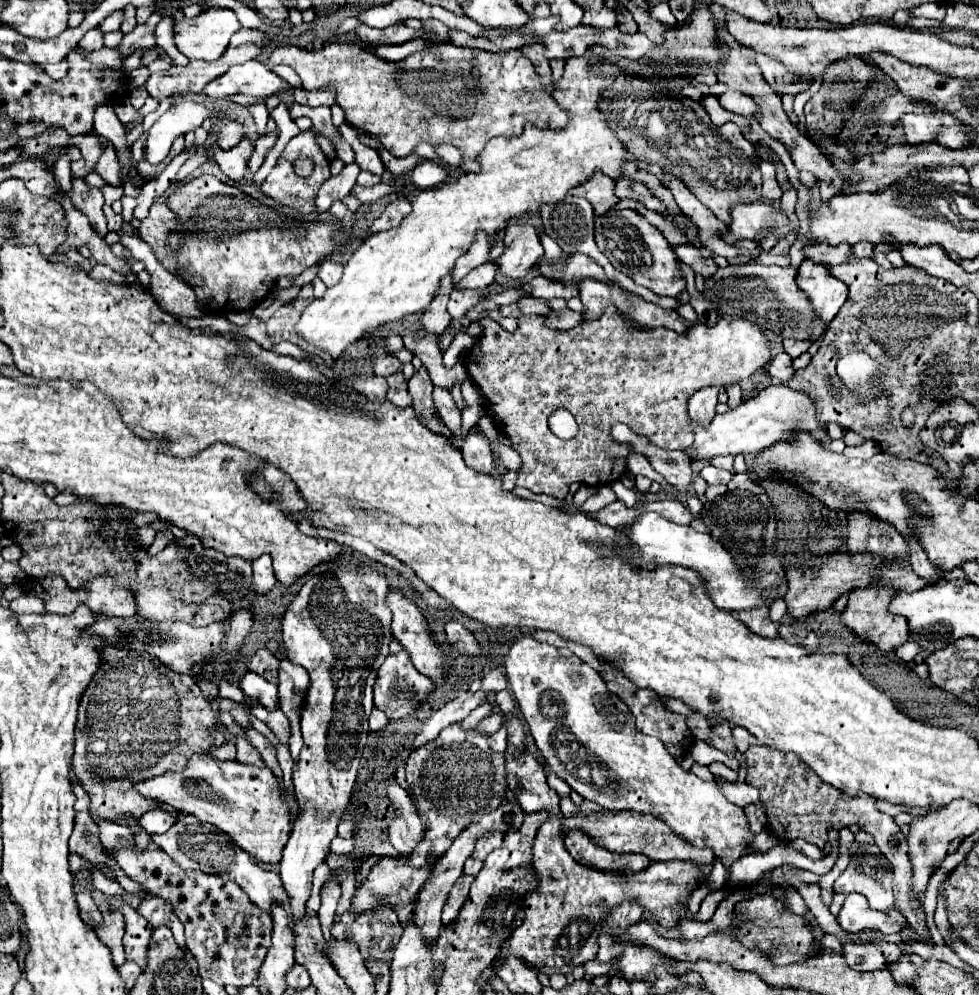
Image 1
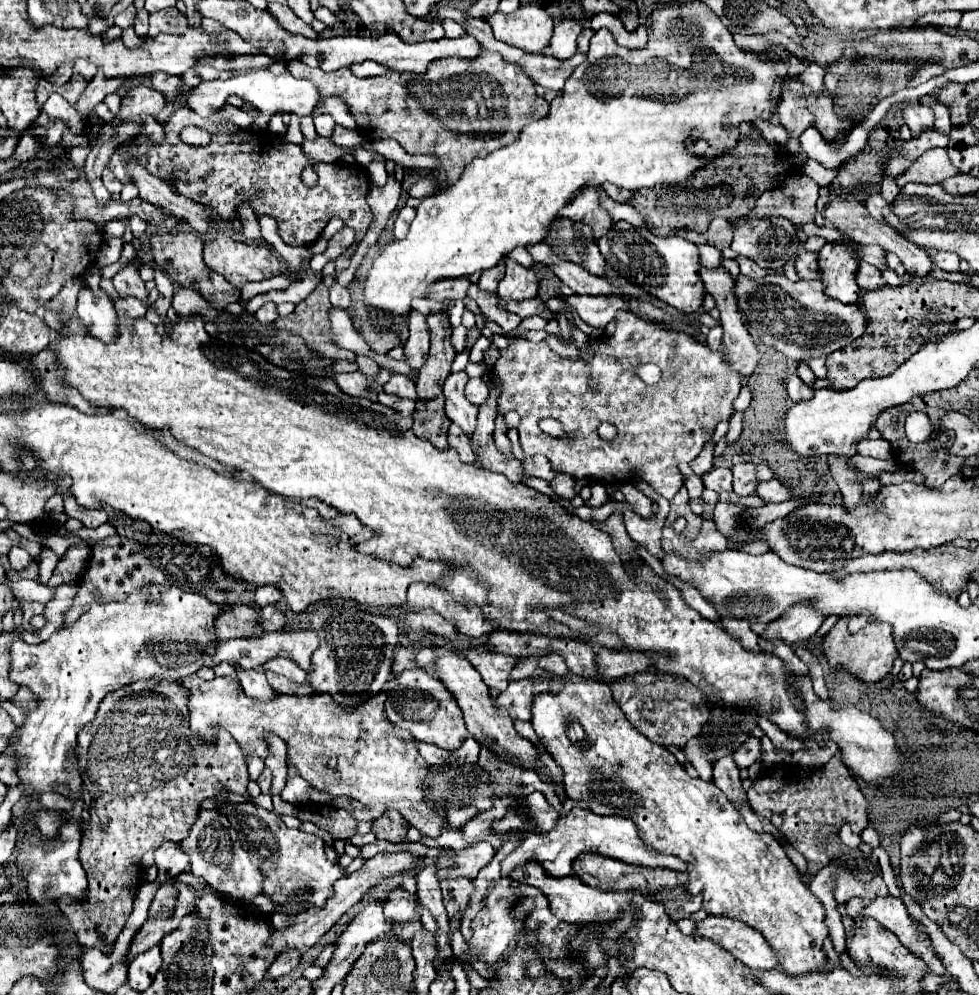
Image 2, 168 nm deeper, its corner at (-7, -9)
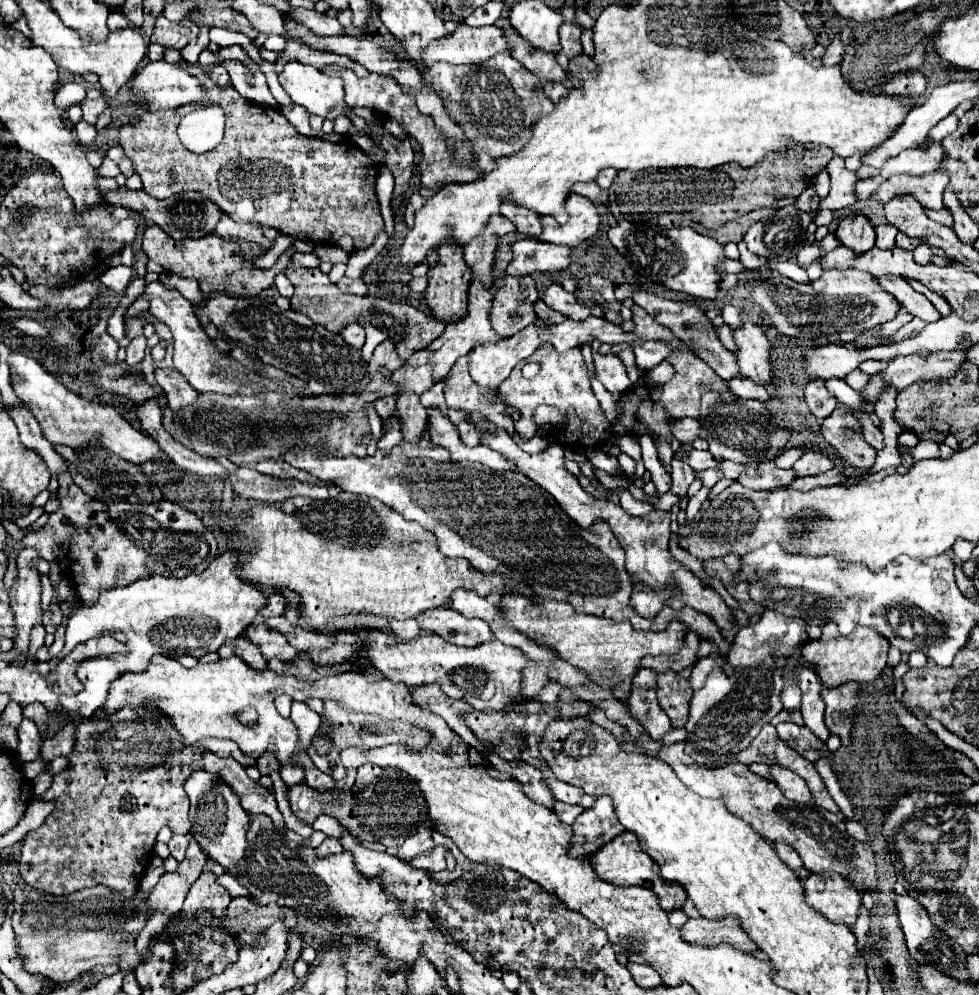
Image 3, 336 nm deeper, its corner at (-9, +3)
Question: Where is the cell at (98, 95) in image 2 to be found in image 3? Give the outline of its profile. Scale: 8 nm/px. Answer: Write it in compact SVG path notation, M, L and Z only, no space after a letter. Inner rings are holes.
M67 83L55 91L55 105L59 111L67 111L71 105L79 105L85 99L85 93L87 91L81 87L81 83Z

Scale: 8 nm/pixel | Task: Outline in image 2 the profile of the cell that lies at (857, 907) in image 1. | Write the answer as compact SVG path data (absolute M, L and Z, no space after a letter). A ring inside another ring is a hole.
M877 897L875 901L867 903L867 907L861 911L865 917L873 917L883 925L887 931L897 935L903 947L907 947L915 957L923 959L931 973L935 975L947 975L947 969L943 967L941 959L937 957L933 943L925 931L925 927L913 919L905 907L905 903L899 897Z

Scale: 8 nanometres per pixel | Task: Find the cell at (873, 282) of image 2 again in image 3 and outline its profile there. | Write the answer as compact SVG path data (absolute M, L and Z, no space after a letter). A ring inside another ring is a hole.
M877 277L877 283L881 283L881 287L887 293L891 293L915 317L929 321L929 323L937 321L941 317L939 311L927 301L927 297L919 295L905 279L901 279L901 277Z

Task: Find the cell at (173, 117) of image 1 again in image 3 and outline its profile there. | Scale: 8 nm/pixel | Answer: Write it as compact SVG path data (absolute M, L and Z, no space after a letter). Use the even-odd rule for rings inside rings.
M219 105L193 109L179 123L179 139L193 153L207 153L223 139L223 111Z

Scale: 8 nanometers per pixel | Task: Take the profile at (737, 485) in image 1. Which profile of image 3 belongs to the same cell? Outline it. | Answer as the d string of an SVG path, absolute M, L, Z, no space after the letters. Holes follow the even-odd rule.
M805 453L795 465L793 471L797 477L807 477L807 475L819 475L833 469L833 461L827 455L821 453Z

